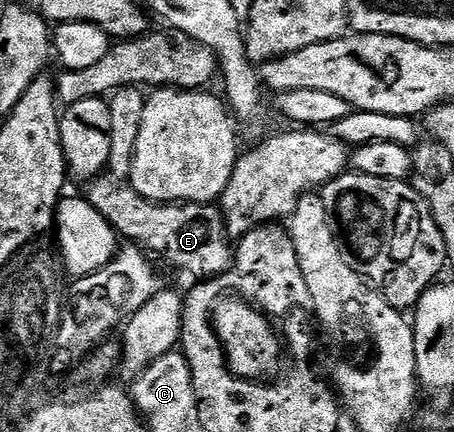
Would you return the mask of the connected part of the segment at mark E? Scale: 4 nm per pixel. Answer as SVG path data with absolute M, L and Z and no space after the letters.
M112 177L92 180L87 190L89 204L113 226L122 240L154 256L162 255L171 266L197 275L193 277L211 279L232 268L235 247L225 227L225 216L216 206L203 203L153 203L122 180Z

